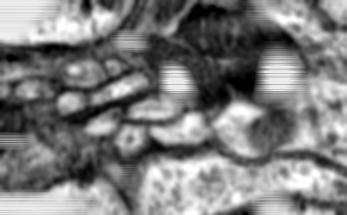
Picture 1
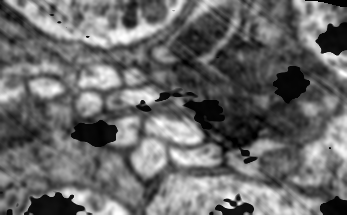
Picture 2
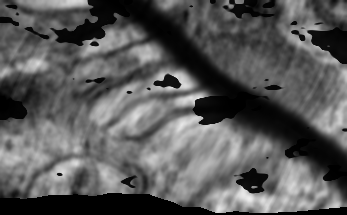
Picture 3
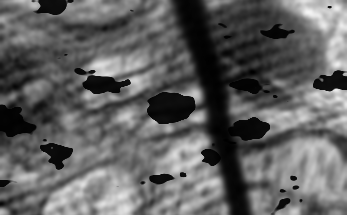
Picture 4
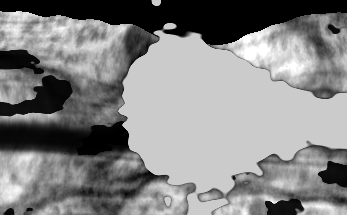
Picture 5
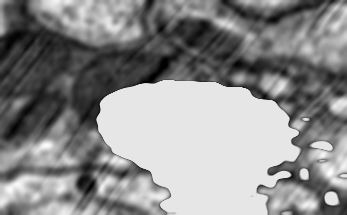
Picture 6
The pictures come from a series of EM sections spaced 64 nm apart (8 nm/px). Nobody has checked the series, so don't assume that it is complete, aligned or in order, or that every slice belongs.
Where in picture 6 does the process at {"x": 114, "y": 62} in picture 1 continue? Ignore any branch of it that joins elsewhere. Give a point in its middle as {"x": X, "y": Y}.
{"x": 244, "y": 78}

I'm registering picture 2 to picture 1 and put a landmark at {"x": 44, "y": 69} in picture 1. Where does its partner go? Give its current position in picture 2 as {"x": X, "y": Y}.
{"x": 71, "y": 66}

